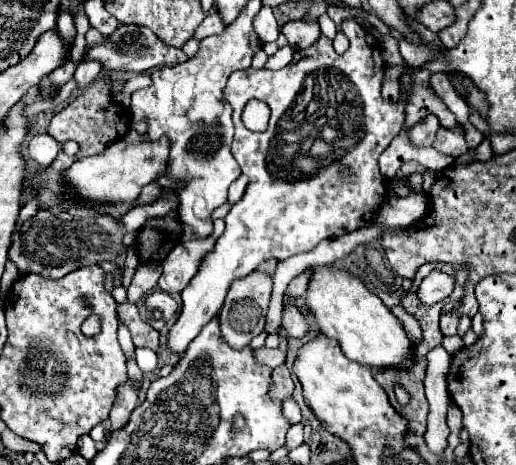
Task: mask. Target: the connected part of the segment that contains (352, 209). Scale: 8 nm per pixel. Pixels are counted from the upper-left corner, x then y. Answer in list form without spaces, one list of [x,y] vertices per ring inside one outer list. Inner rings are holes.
[[[349,17],[341,23],[341,31],[351,41],[347,53],[339,55],[333,49],[333,41],[325,35],[305,51],[295,51],[295,61],[279,71],[269,69],[245,69],[237,71],[229,77],[225,87],[225,97],[233,107],[233,123],[235,123],[235,139],[233,139],[233,157],[241,165],[241,171],[249,177],[249,185],[239,203],[231,207],[227,213],[227,229],[217,239],[215,247],[205,253],[201,259],[197,275],[183,289],[183,309],[179,313],[177,323],[169,331],[169,347],[177,353],[183,353],[187,345],[197,337],[201,327],[213,319],[223,307],[225,295],[233,281],[243,279],[251,271],[255,271],[263,261],[277,259],[283,261],[297,253],[311,251],[325,237],[341,237],[359,227],[371,225],[375,211],[383,203],[383,193],[387,197],[387,181],[379,171],[377,159],[387,149],[393,137],[405,125],[405,107],[407,97],[413,93],[413,77],[403,75],[399,85],[403,89],[397,101],[385,101],[381,97],[381,87],[385,81],[385,61],[381,57],[379,43],[373,35],[369,35],[355,17]],[[249,99],[261,99],[271,109],[269,127],[263,133],[253,133],[241,123],[243,105]],[[349,165],[353,171],[353,179],[341,179],[339,169]]]

